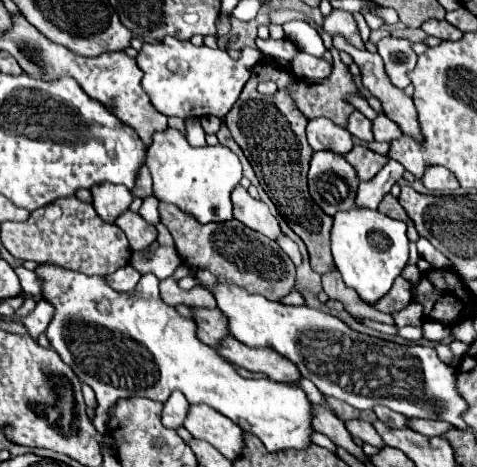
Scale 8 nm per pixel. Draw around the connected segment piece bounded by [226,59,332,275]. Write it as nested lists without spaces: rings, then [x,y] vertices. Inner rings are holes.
[[[260,59],[250,69],[250,81],[246,83],[240,99],[226,115],[226,125],[234,141],[242,147],[244,155],[254,167],[262,189],[274,201],[278,213],[286,219],[290,229],[304,241],[310,253],[312,269],[324,275],[332,269],[332,255],[330,255],[332,217],[324,215],[308,195],[306,173],[312,149],[306,141],[308,119],[302,115],[302,111],[296,107],[294,99],[288,93],[288,85],[294,81],[296,77],[284,67],[280,67],[280,63],[272,59]],[[262,81],[274,81],[278,85],[278,91],[274,95],[260,95],[256,87]]]

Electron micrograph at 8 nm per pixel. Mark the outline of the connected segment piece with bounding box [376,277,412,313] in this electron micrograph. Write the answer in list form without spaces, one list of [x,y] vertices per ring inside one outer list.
[[[398,277],[390,289],[390,293],[378,301],[376,309],[384,311],[384,313],[396,313],[400,309],[404,309],[406,305],[410,305],[412,301],[412,289],[410,289],[410,283],[402,277]]]

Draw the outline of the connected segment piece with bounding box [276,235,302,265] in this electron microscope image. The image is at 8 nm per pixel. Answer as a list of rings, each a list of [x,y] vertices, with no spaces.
[[[285,235],[279,237],[276,241],[286,255],[290,255],[290,259],[294,261],[294,265],[300,265],[302,257],[300,257],[298,245]]]

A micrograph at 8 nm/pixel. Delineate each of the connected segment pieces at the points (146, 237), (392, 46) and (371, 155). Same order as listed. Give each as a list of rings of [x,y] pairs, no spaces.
[[[124,211],[124,215],[118,215],[118,219],[114,223],[126,233],[132,251],[142,251],[156,241],[154,225],[146,223],[138,213]]]
[[[384,37],[378,41],[378,53],[384,61],[384,71],[390,83],[398,89],[410,85],[410,71],[416,65],[416,53],[412,51],[412,43],[406,39]]]
[[[362,145],[354,147],[348,155],[344,155],[344,159],[348,159],[352,167],[356,167],[356,175],[360,181],[370,181],[388,163],[386,155],[378,155]]]

